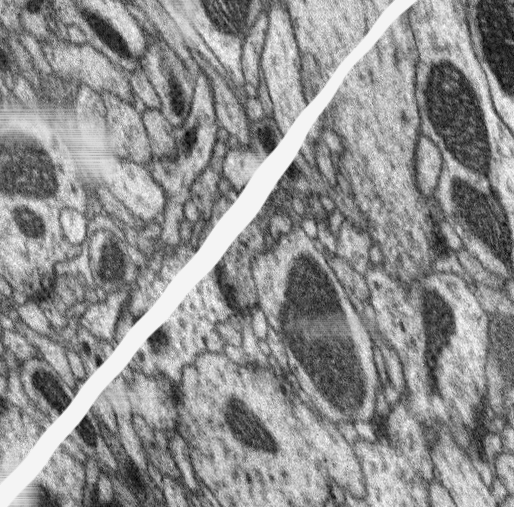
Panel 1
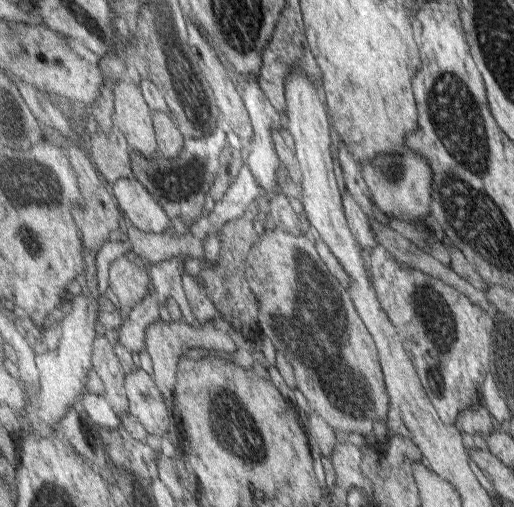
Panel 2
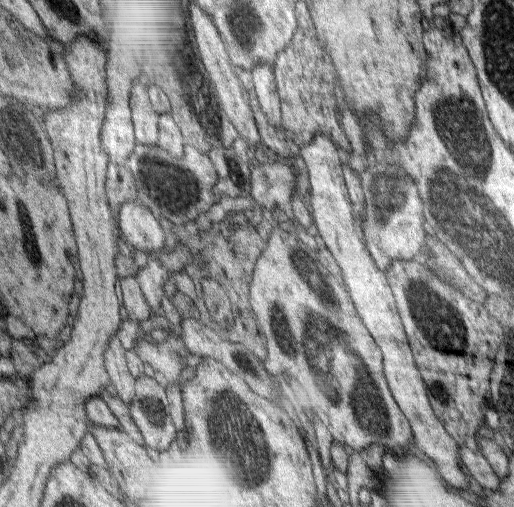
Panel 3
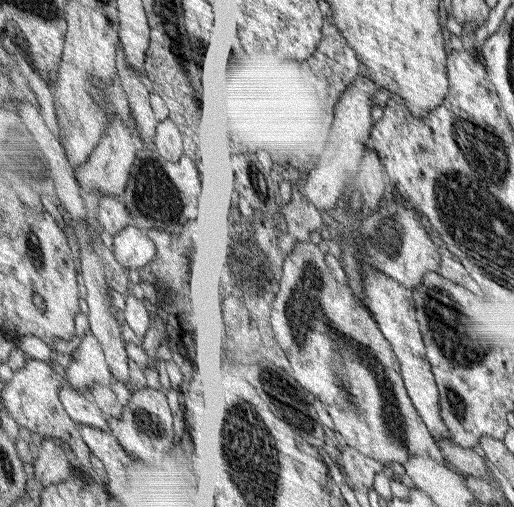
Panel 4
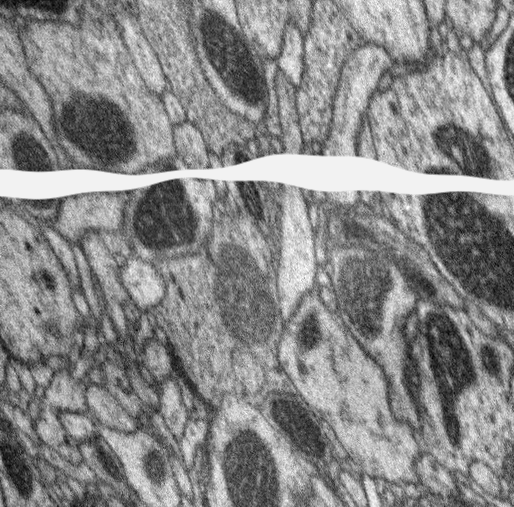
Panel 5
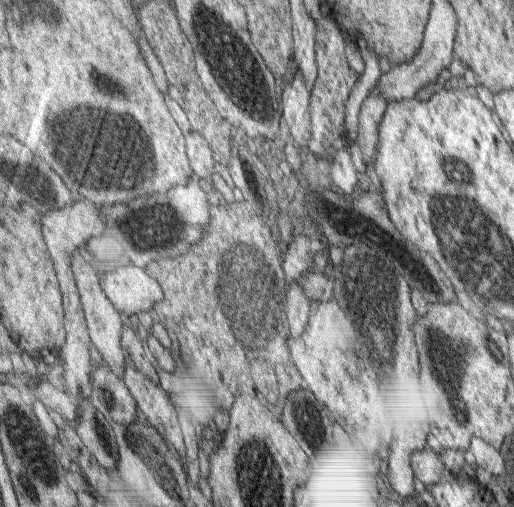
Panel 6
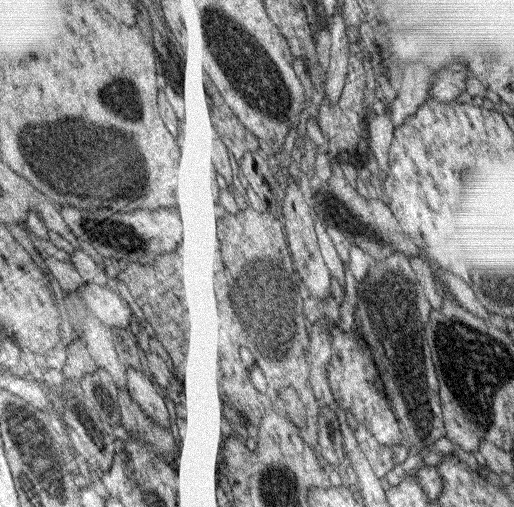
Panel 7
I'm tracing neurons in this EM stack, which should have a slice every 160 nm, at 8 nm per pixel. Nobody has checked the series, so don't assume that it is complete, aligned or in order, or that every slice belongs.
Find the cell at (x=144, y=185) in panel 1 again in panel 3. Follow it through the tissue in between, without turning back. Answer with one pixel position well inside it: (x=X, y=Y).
(x=143, y=232)

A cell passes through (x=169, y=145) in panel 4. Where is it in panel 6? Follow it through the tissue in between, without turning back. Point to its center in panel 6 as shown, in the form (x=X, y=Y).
(x=202, y=160)

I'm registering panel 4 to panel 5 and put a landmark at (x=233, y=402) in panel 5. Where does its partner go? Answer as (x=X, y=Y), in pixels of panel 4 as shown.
(x=240, y=385)

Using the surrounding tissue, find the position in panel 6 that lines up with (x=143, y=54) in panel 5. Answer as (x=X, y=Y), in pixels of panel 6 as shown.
(x=143, y=64)

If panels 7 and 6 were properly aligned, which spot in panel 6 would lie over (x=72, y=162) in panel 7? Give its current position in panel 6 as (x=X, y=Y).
(x=92, y=161)

